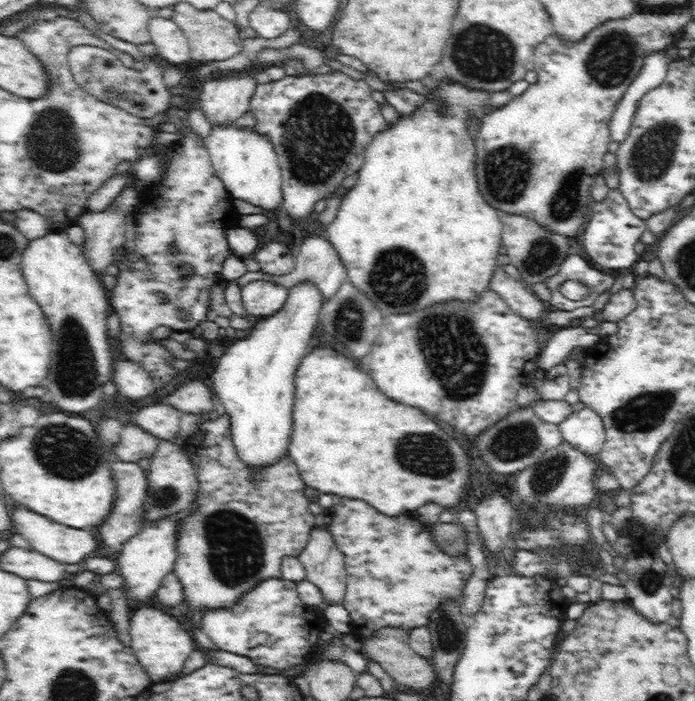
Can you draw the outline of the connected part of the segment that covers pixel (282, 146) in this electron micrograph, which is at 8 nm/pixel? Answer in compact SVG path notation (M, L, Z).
M328 71L327 73L328 74L304 73L294 74L292 76L287 75L283 80L278 80L278 82L259 84L249 104L249 110L256 116L256 124L253 130L256 130L257 134L264 134L264 136L267 136L269 142L271 142L274 149L276 149L282 173L283 183L281 189L284 193L281 206L288 210L288 214L290 214L292 218L304 218L304 216L308 216L308 214L312 212L312 208L314 208L312 204L314 204L316 200L326 198L326 194L330 194L330 192L334 192L334 190L338 188L338 184L340 184L342 178L346 178L346 176L358 172L364 162L364 152L367 151L367 147L371 144L371 140L378 132L383 131L388 124L386 119L382 116L379 103L372 99L370 95L373 90L369 84L366 84L364 80L353 80L350 76L347 76L341 71Z

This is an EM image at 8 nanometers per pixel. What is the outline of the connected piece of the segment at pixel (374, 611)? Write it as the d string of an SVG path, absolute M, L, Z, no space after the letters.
M339 498L330 508L333 513L328 525L333 542L345 557L347 581L343 605L350 613L351 628L359 638L374 634L386 626L409 631L427 626L431 612L446 599L462 602L462 588L472 564L468 557L454 559L438 550L431 534L420 521L412 518L392 520L371 504L360 500Z

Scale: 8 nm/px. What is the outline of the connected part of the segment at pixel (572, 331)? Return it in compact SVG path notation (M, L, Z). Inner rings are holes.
M580 325L555 328L552 338L539 352L537 366L547 371L552 366L566 360L573 348L582 346L587 350L587 348L600 340L601 337L598 334L585 332L584 329L580 328Z

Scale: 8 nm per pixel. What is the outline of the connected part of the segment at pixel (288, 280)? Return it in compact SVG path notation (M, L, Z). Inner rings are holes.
M307 236L300 245L299 254L295 257L296 264L294 266L294 270L289 272L287 275L272 276L271 274L264 274L264 272L260 270L256 270L254 272L248 271L244 274L244 276L240 276L240 278L236 278L232 281L234 281L234 283L236 283L236 285L240 288L245 286L248 282L258 278L262 280L274 280L286 287L291 287L296 283L303 282L303 280L306 280L307 282L307 280L310 279L310 283L316 283L316 285L320 287L322 295L324 295L324 299L327 299L328 297L331 297L338 290L338 288L340 288L340 285L346 279L345 267L342 266L336 250L333 250L333 247L329 244L328 239L325 239L322 236Z

